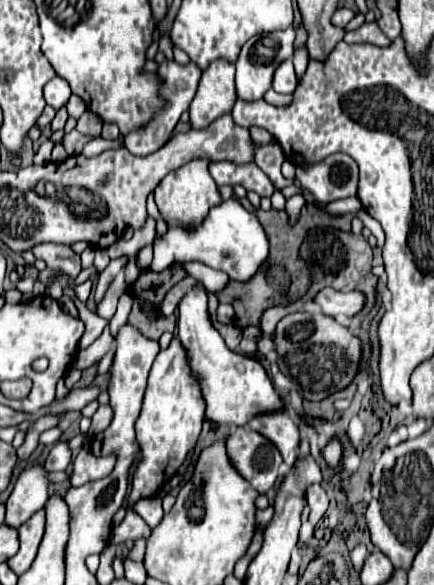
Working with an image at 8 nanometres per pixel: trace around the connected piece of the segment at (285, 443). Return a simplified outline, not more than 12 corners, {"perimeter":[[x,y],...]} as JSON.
{"perimeter":[[288,412],[248,422],[266,436],[290,468],[298,458],[300,432]]}

